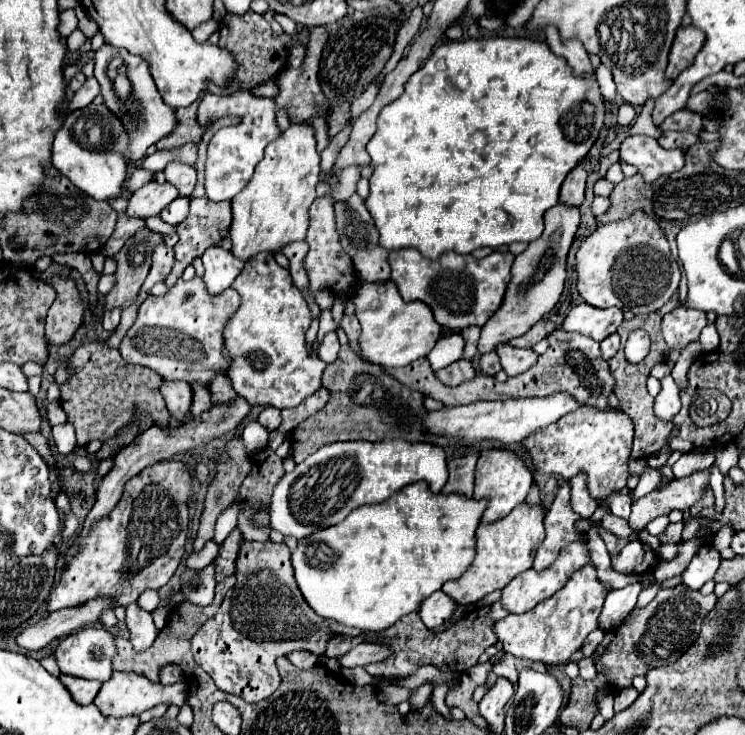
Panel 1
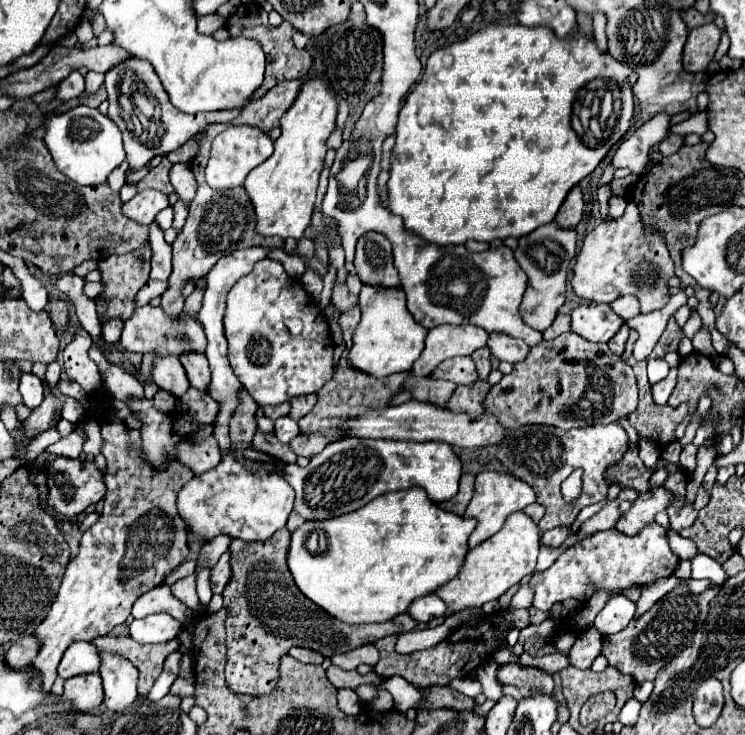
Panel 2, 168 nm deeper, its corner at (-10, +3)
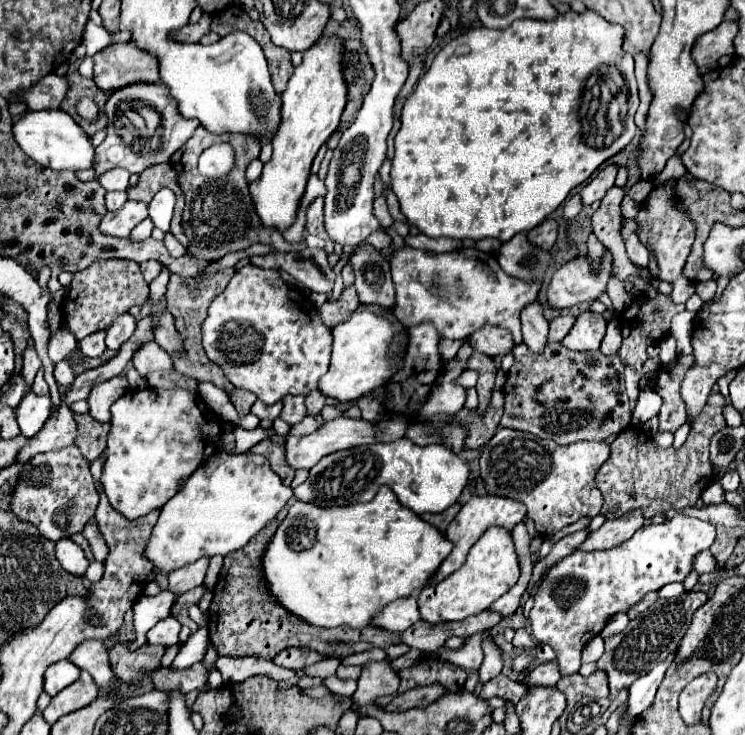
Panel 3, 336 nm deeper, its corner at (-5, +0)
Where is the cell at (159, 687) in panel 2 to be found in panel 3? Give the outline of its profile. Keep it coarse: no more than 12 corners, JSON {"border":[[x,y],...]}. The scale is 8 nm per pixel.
{"border":[[200,627],[176,655],[170,669],[188,669],[200,663],[208,631]]}

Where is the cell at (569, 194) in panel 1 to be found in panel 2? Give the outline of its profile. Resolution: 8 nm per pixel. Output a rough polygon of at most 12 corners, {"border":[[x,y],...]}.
{"border":[[575,186],[555,222],[559,228],[575,228],[583,216],[583,196]]}

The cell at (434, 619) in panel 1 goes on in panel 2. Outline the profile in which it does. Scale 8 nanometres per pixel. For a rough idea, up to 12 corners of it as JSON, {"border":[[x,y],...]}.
{"border":[[435,594],[411,602],[407,614],[415,622],[427,623],[445,612]]}

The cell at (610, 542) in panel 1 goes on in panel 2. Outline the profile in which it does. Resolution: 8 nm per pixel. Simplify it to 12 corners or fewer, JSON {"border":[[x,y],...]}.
{"border":[[671,530],[671,550],[681,560],[693,560],[699,554],[691,540]]}

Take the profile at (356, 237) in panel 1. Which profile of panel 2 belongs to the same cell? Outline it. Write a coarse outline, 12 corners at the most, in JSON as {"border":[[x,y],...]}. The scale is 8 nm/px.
{"border":[[377,232],[357,242],[363,284],[397,288],[391,242]]}

